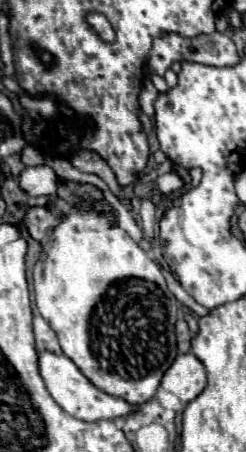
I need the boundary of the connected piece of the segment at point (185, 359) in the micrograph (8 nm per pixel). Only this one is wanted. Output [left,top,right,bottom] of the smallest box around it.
[162,353,206,405]

